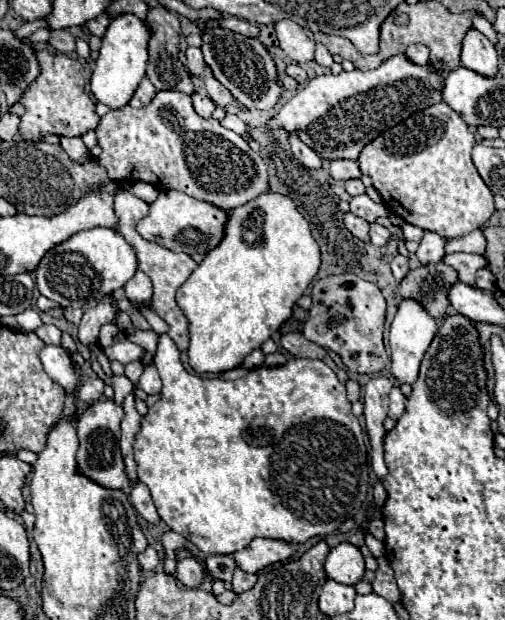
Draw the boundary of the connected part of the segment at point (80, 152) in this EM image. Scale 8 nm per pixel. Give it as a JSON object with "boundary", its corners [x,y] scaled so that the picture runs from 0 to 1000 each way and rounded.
{"boundary":[[[123,221],[119,234],[127,237],[127,244],[135,247],[135,253],[150,263],[174,263],[182,253],[178,253],[178,240],[166,234],[166,227],[158,221]]]}

